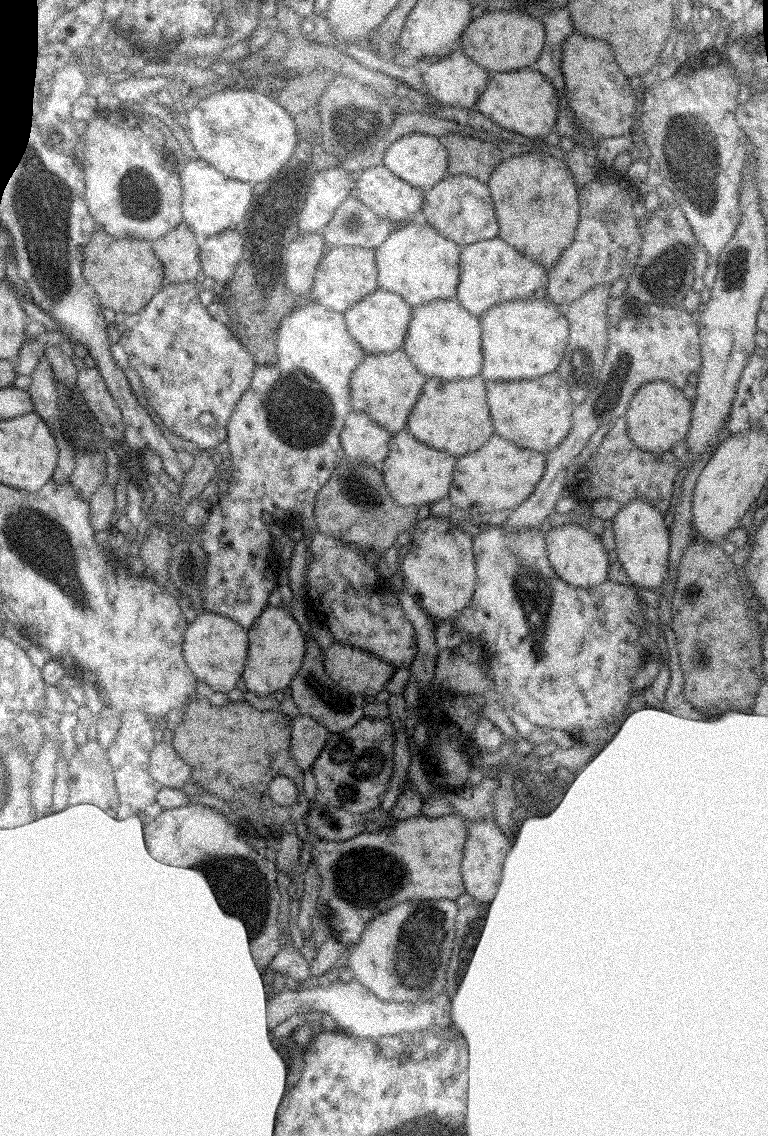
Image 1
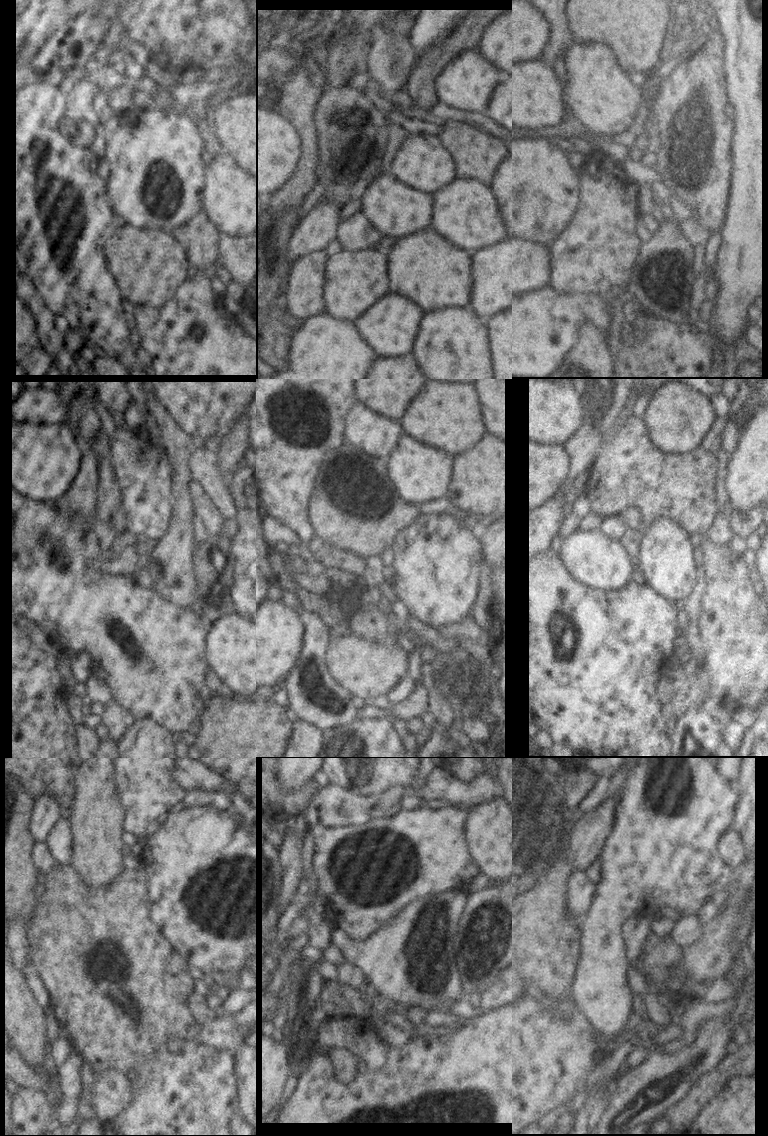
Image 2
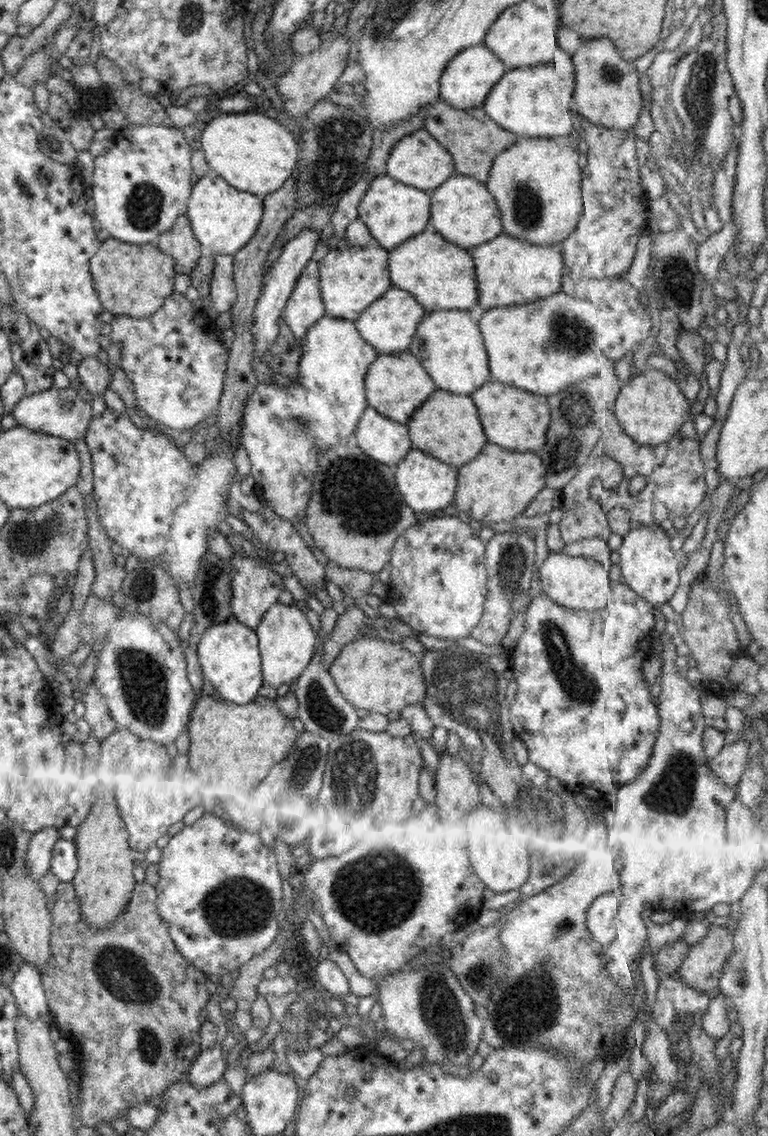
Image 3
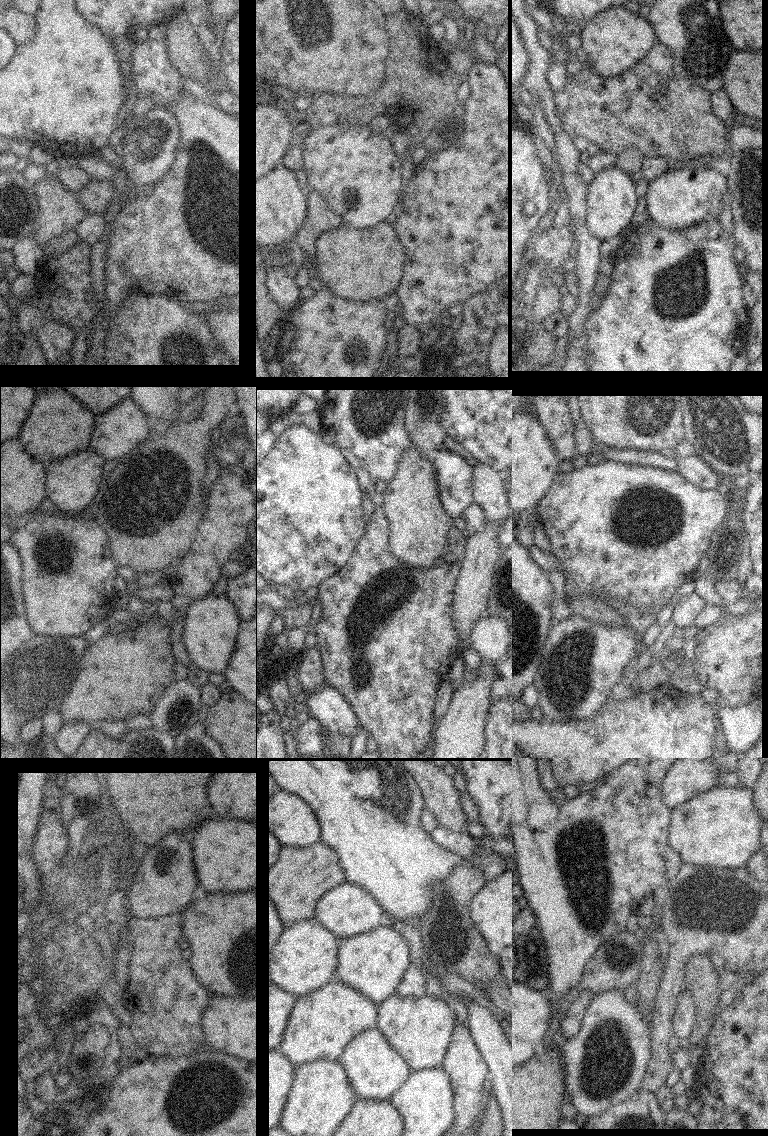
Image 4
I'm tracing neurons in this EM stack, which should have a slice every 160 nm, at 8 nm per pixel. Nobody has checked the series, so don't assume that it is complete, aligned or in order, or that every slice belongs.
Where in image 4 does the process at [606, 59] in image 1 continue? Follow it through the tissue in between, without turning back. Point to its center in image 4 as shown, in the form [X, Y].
[165, 883]

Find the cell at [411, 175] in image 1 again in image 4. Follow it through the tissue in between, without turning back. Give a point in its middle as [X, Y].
[347, 911]

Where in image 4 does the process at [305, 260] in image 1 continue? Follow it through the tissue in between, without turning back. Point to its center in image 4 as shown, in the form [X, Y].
[463, 1063]

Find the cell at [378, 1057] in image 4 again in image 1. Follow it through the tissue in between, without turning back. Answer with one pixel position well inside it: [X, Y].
[380, 323]

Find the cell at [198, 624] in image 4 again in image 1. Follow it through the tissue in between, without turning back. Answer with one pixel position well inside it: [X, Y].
[277, 645]

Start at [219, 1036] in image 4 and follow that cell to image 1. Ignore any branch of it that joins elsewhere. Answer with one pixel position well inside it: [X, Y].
[491, 272]

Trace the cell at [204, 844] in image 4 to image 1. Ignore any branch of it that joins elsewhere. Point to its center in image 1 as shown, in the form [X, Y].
[523, 102]

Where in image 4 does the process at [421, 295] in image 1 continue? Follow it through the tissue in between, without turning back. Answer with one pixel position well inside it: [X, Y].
[322, 1023]

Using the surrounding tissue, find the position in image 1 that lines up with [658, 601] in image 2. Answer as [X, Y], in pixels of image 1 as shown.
[641, 603]

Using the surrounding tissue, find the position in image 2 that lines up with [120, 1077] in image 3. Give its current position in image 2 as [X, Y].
[116, 1063]

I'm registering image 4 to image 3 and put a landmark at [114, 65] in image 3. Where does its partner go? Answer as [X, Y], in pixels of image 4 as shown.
[387, 52]

